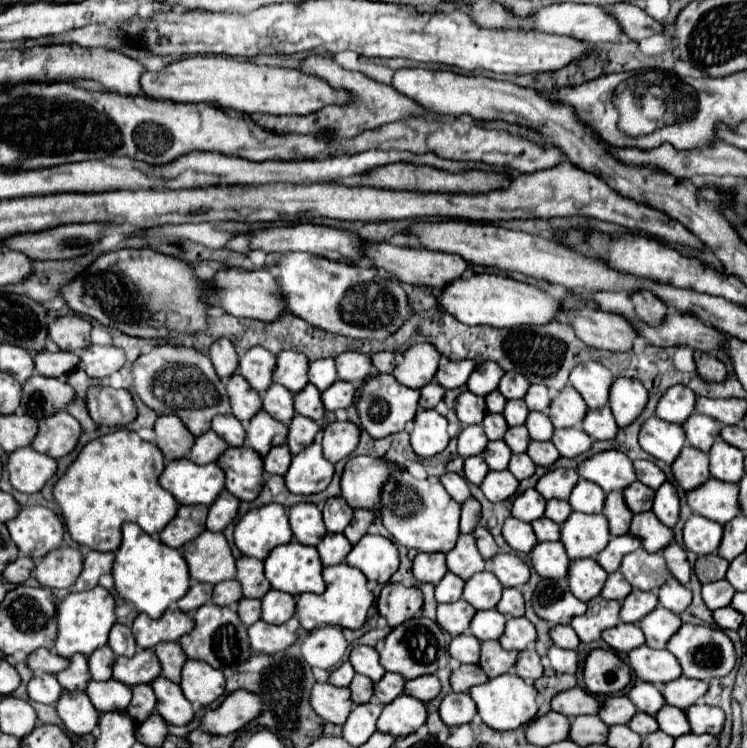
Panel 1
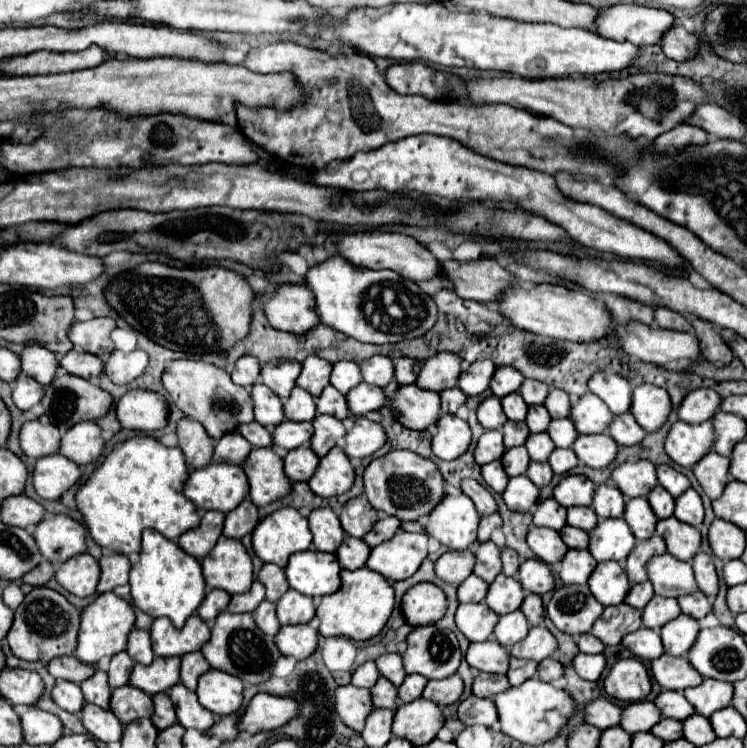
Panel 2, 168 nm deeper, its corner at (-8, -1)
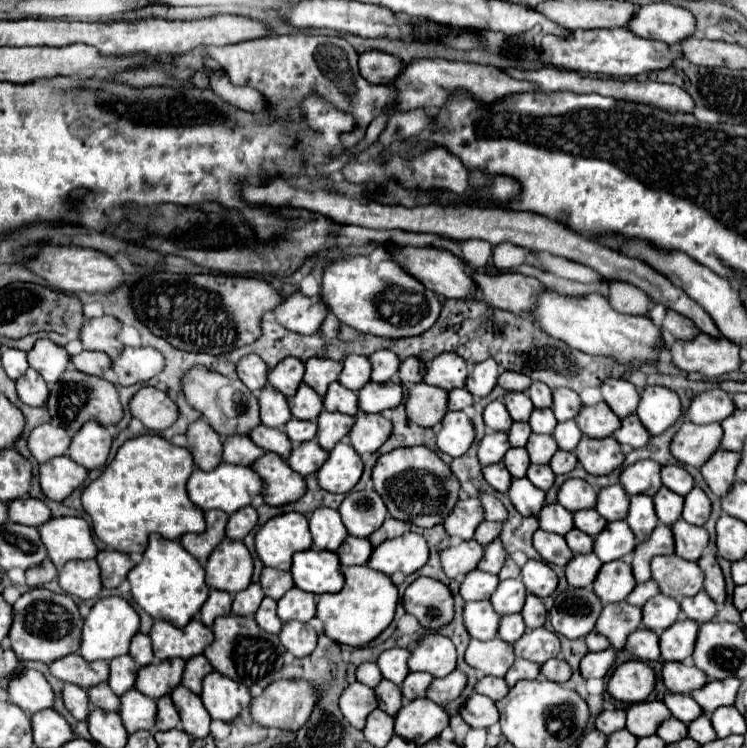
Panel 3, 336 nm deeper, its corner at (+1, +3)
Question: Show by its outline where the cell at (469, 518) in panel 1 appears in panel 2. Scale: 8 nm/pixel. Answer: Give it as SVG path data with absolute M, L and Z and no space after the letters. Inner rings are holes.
M491 514L491 516L481 516L479 522L479 542L487 542L491 538L491 532L495 528L501 528L503 520L499 514Z

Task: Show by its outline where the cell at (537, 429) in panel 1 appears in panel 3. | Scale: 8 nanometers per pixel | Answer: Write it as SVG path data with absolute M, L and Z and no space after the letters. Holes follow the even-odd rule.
M570 420L570 422L558 422L558 426L554 428L554 440L558 442L558 446L562 450L574 450L574 446L580 442L582 438L582 432L578 430L576 422Z

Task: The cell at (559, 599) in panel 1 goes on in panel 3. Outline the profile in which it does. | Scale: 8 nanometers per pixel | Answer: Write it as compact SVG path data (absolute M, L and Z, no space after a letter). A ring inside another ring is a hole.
M592 586L586 588L566 588L556 594L554 606L548 612L554 632L566 638L584 638L594 630L594 622L602 612L602 602L594 594Z

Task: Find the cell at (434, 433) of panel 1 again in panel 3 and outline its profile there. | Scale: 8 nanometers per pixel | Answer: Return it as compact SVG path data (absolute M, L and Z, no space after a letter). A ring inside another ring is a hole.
M448 412L442 418L442 428L436 434L438 450L450 456L462 456L474 442L474 428L464 412Z

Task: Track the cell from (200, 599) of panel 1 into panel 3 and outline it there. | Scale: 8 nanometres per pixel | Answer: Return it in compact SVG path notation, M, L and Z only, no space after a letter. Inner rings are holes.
M210 590L208 594L208 600L204 602L202 610L200 610L200 620L210 626L214 622L214 618L218 616L226 616L230 614L230 594L228 592L222 592L222 590Z

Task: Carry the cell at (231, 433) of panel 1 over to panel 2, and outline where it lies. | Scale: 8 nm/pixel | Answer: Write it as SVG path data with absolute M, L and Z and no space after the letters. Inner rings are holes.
M251 422L251 424L243 424L237 428L255 448L271 448L271 432L261 426L259 422Z

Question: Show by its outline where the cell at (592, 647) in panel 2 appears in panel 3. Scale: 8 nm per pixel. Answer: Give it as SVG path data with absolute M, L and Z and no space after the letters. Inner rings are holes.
M598 632L588 634L588 636L584 638L584 642L586 642L588 650L592 650L592 652L598 652L598 650L604 650L604 648L610 646L610 642L606 642L606 638L602 638L602 634L598 634Z

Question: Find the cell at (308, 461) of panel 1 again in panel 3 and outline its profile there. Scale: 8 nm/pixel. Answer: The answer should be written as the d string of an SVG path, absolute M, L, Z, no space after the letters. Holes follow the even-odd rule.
M344 438L340 440L334 450L330 450L326 462L316 472L320 488L332 494L346 494L350 492L362 476L362 460L350 442Z

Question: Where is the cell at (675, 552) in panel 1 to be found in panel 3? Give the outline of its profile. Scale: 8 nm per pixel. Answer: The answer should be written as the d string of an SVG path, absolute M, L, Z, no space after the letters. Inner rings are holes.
M704 554L698 562L696 562L702 572L704 572L704 590L710 594L710 598L722 606L724 600L726 600L726 590L724 590L724 576L722 576L722 570L714 558L714 554Z

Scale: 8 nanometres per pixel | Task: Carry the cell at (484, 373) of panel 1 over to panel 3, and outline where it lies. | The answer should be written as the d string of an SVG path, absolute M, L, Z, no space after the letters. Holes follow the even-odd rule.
M504 370L498 376L498 386L502 386L504 390L516 390L516 392L524 392L526 386L530 386L530 378L526 378L526 374L518 374L514 370Z

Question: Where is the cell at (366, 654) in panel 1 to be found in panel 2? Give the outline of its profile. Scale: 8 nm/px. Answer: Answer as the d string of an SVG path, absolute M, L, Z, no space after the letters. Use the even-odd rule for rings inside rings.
M383 654L375 660L381 676L385 676L387 680L391 680L395 686L403 684L403 678L407 676L407 672L403 670L403 658L401 654Z

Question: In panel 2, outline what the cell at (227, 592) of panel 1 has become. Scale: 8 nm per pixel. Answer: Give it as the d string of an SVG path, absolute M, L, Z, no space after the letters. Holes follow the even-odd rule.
M255 580L251 590L245 594L235 594L231 596L231 604L229 604L229 612L253 612L255 606L259 606L259 602L263 602L265 598L265 586Z

